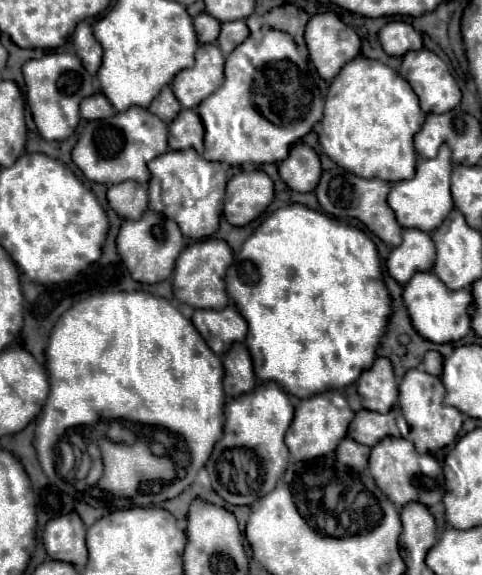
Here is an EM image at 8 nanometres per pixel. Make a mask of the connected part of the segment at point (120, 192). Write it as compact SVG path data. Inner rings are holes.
M123 181L107 189L111 209L123 219L139 219L147 209L147 187L137 181Z

